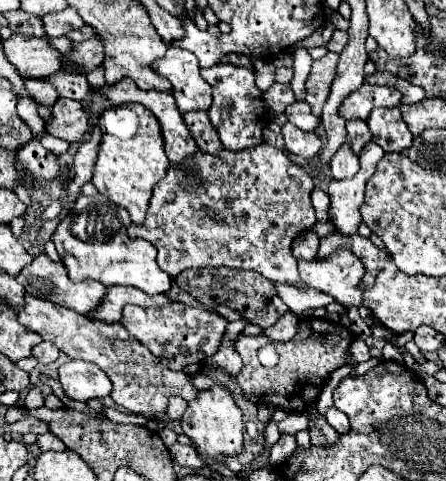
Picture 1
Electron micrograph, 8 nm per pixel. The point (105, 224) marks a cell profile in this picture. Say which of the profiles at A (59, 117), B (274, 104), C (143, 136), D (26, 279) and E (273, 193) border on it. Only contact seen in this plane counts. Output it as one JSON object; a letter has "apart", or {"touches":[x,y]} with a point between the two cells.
{"A":"apart","B":"apart","C":{"touches":[117,204]},"D":{"touches":[83,279]},"E":{"touches":[154,247]}}

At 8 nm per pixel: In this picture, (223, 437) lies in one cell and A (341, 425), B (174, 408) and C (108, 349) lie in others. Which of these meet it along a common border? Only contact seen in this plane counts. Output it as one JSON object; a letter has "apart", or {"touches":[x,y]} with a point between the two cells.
{"A":"apart","B":{"touches":[184,410]},"C":{"touches":[194,398]}}

